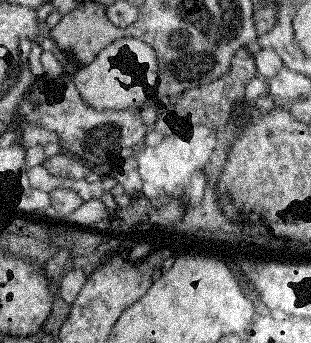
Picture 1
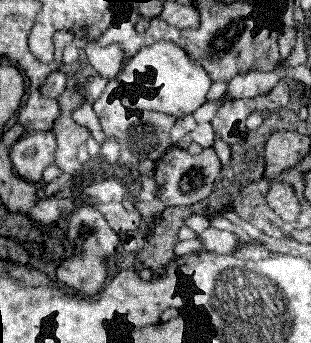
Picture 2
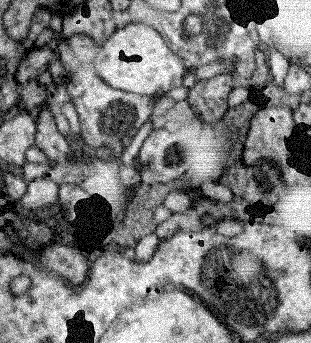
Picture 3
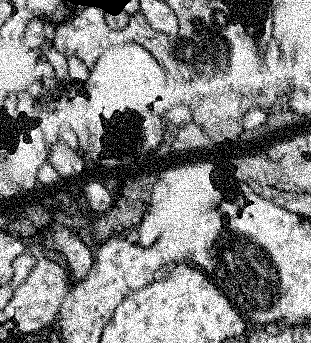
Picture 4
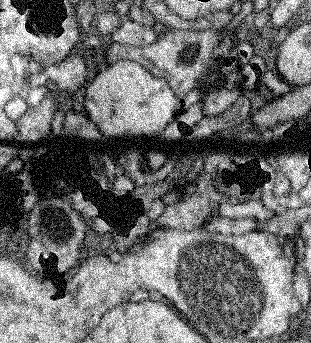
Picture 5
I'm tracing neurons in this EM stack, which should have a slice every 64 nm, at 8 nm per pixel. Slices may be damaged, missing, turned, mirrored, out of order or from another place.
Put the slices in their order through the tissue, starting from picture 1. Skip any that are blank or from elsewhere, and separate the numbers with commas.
1, 4, 3, 2, 5

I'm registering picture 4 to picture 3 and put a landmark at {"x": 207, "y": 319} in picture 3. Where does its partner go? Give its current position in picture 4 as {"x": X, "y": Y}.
{"x": 211, "y": 301}

